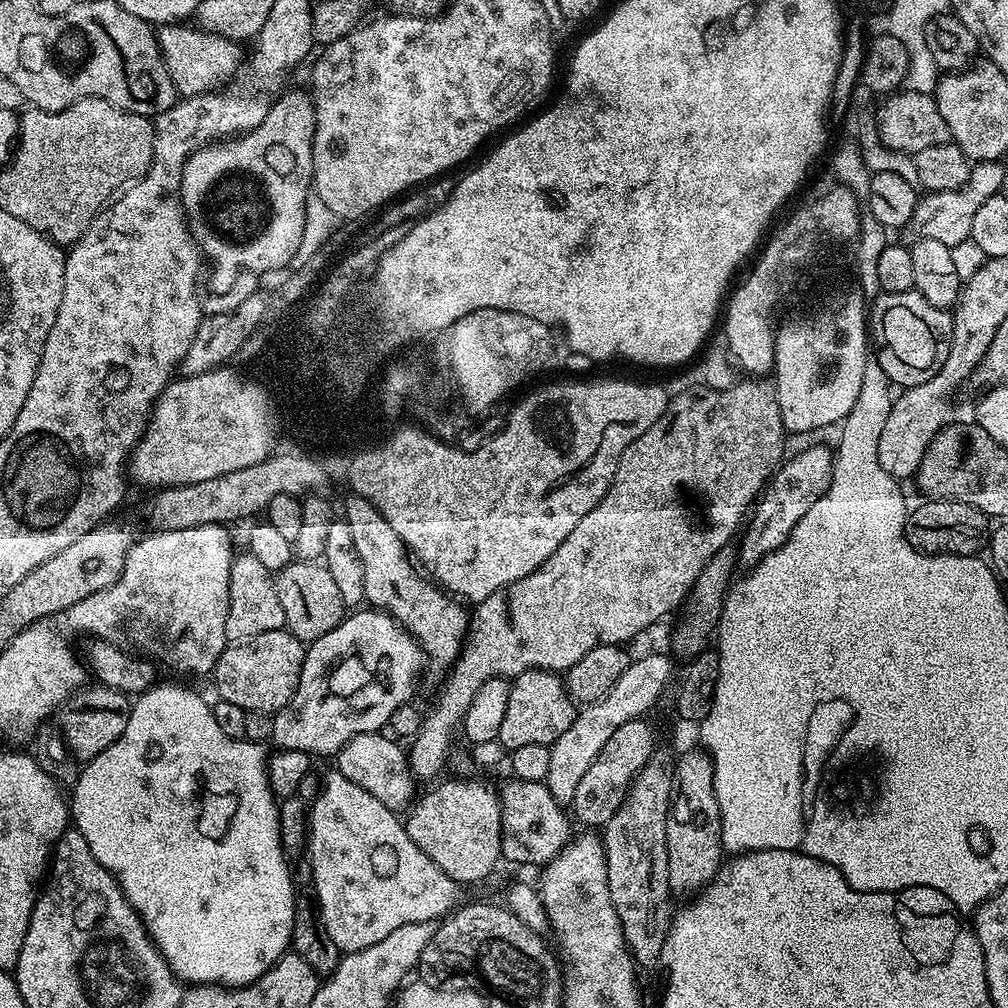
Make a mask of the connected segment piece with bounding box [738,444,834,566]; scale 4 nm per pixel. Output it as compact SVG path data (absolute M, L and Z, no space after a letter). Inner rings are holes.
M816 444L813 448L802 449L793 460L788 458L781 463L768 487L760 493L739 537L738 560L741 565L757 564L762 558L766 558L766 554L785 544L794 526L798 526L798 522L806 515L806 510L810 510L810 506L814 506L814 502L818 502L818 498L826 494L832 481L833 459L833 449L828 449L824 444Z

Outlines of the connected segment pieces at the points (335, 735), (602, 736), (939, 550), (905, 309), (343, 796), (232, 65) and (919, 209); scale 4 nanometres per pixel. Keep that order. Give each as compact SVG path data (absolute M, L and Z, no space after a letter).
M364 608L347 615L329 634L309 643L302 673L299 674L298 690L286 707L273 715L271 743L278 750L302 750L309 756L335 755L350 738L360 733L381 731L394 710L413 699L412 694L424 664L426 657L420 644L388 613Z
M656 652L653 656L644 656L641 660L633 659L629 663L626 674L614 682L614 690L606 694L593 704L583 705L577 711L574 722L562 738L558 738L550 746L550 774L546 781L550 794L559 804L571 805L575 792L578 791L578 782L586 775L586 770L590 770L590 762L598 758L598 750L606 746L606 741L613 736L614 730L618 726L626 726L626 722L647 717L648 711L655 706L660 695L664 692L664 687L672 680L673 657Z
M961 500L923 501L916 509L907 513L904 522L904 537L917 552L925 554L947 554L950 556L975 556L985 547L990 532L990 520L974 506Z
M915 290L902 294L883 293L873 299L867 313L870 344L886 378L901 389L930 382L942 370L946 354L952 345L951 311L930 306Z
M329 772L328 777L323 777L320 792L310 804L306 856L312 859L310 884L316 889L320 917L324 920L326 934L334 938L334 946L338 946L344 954L366 950L406 923L436 922L447 917L455 909L452 907L456 904L456 881L438 870L438 866L434 866L434 862L430 862L430 858L426 858L426 854L410 842L404 820L397 813L382 806L374 794L366 794L362 786L350 782L350 778L341 772Z
M188 24L161 25L157 31L160 53L170 74L177 93L183 98L200 96L202 93L217 91L229 83L241 71L246 52L235 40L215 36L200 28L191 30Z
M1000 162L973 163L968 173L968 181L958 190L921 195L916 201L916 209L912 215L911 231L916 231L915 235L921 240L934 238L949 246L969 239L974 226L974 214L978 214L978 209L1000 191L1002 178L1006 174L1004 166Z

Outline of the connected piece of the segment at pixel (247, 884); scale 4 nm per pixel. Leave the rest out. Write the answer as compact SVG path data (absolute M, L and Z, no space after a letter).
M157 683L146 692L135 697L130 718L126 722L126 730L98 758L87 761L81 767L80 777L76 779L70 795L71 823L86 838L86 846L94 853L94 858L110 870L110 874L124 892L130 906L140 915L140 921L148 929L148 934L155 942L164 961L176 975L176 979L189 985L218 984L229 988L242 988L253 984L262 974L271 970L280 957L289 951L292 943L292 927L294 926L294 910L296 909L297 885L292 885L292 872L288 869L289 857L284 855L284 847L280 841L278 826L277 797L272 795L272 787L268 781L268 765L262 762L270 752L267 747L257 747L257 741L228 740L212 713L212 704L204 701L192 688L183 688L180 684Z

